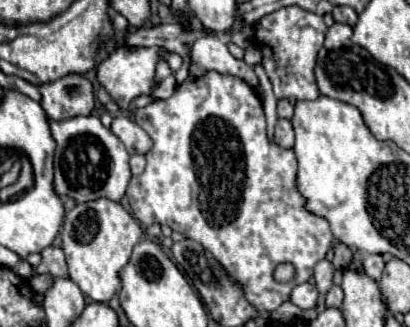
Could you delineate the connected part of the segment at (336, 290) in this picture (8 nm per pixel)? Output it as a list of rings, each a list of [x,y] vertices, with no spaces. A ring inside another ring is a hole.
[[[333,286],[333,288],[327,292],[325,304],[327,304],[327,306],[341,308],[341,304],[343,304],[343,290],[341,290],[341,286]]]

